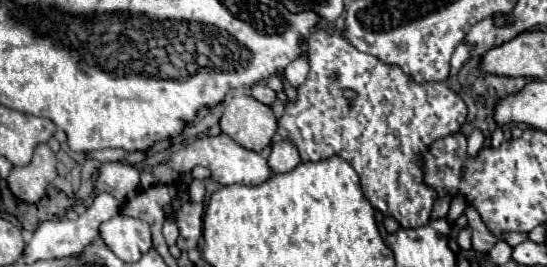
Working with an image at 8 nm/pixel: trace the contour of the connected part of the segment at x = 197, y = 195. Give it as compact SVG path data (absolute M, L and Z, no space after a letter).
M193 180L189 186L189 200L191 202L203 202L205 196L205 186L201 180Z

